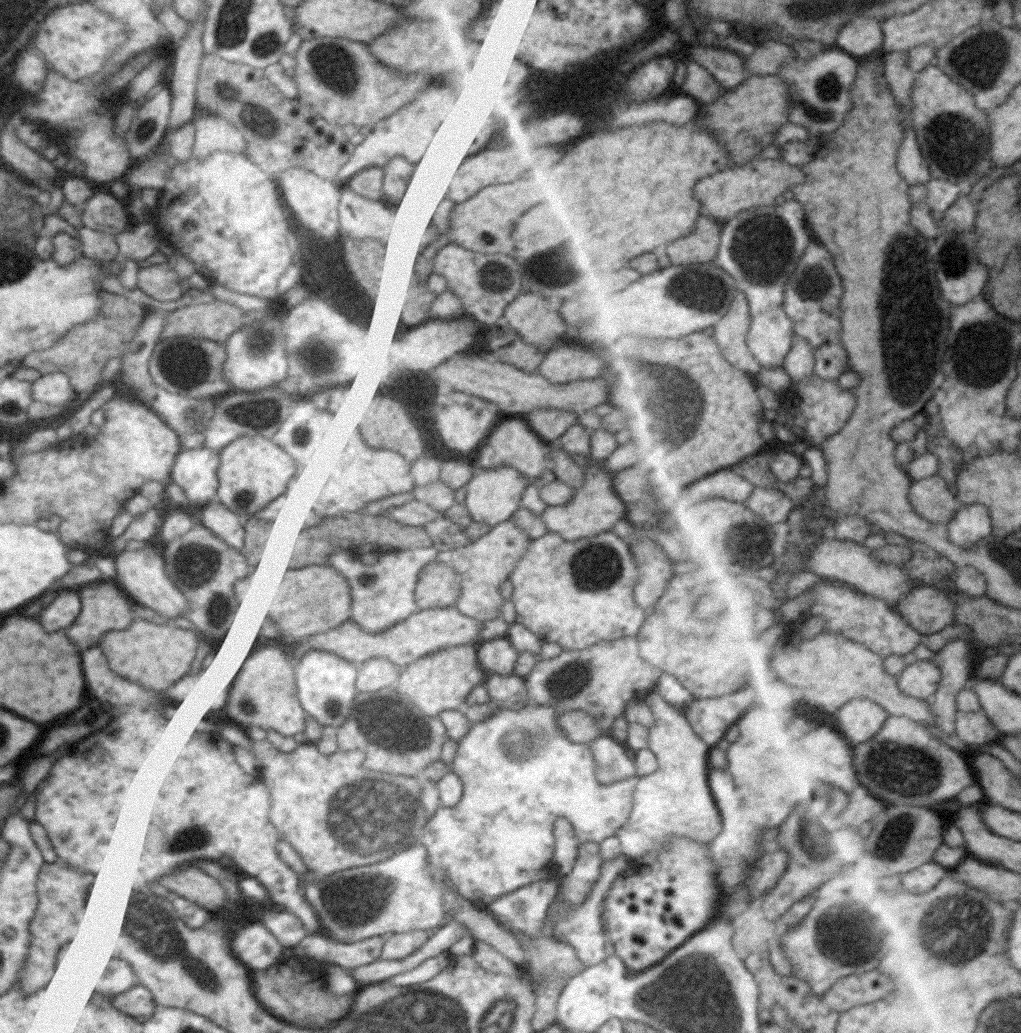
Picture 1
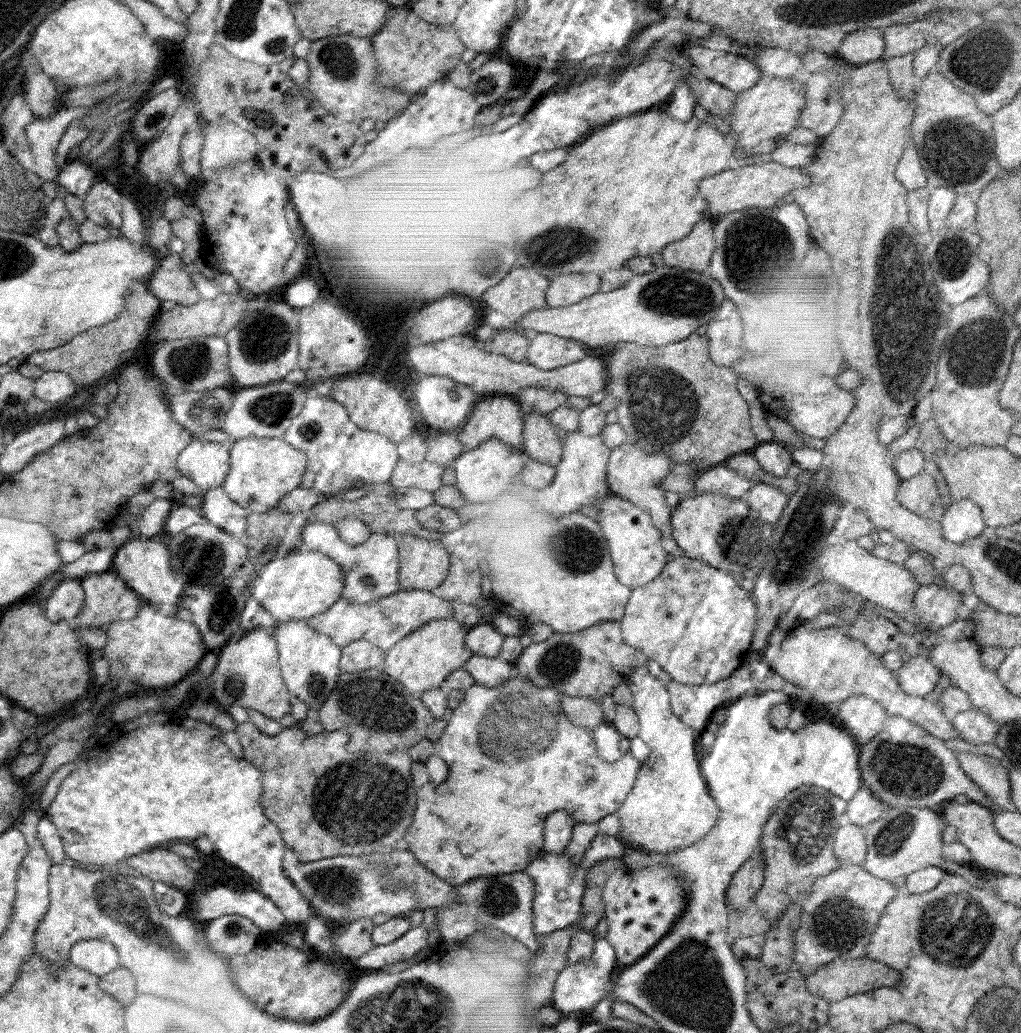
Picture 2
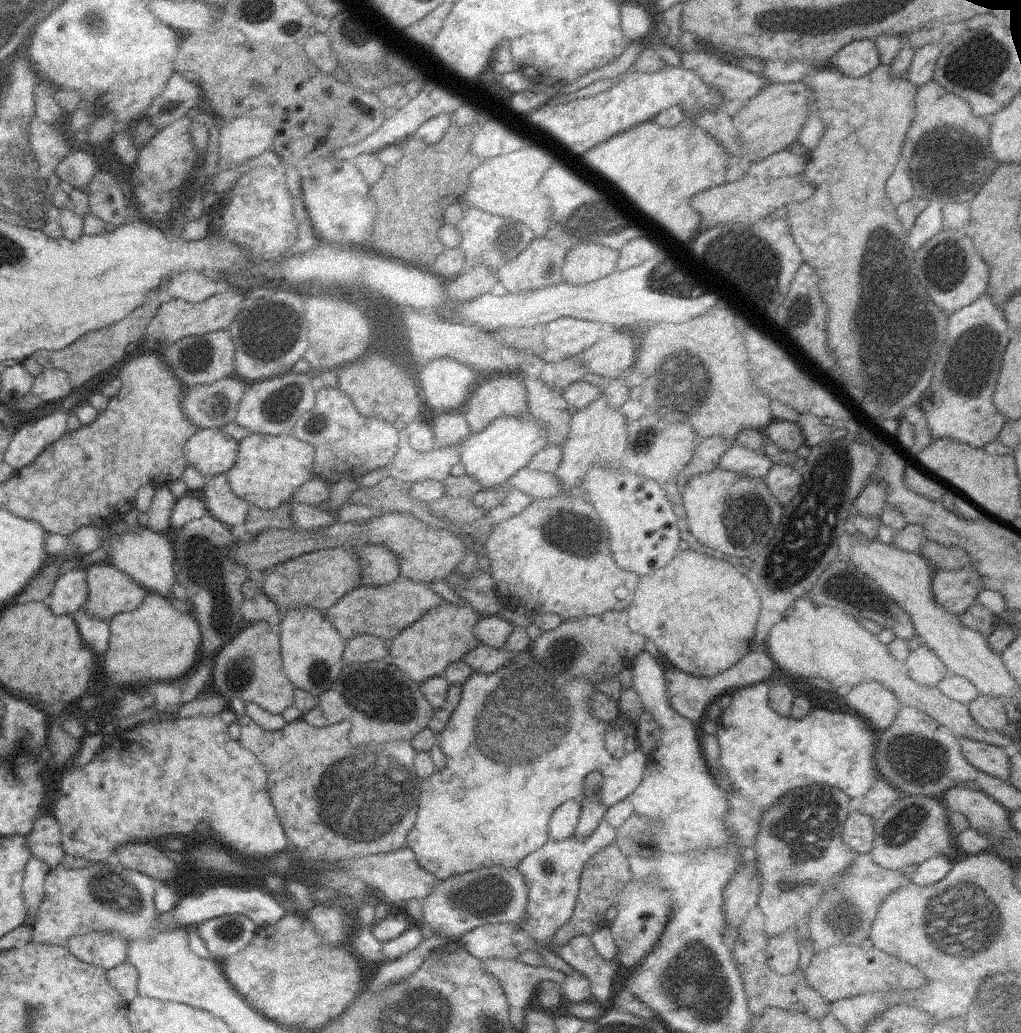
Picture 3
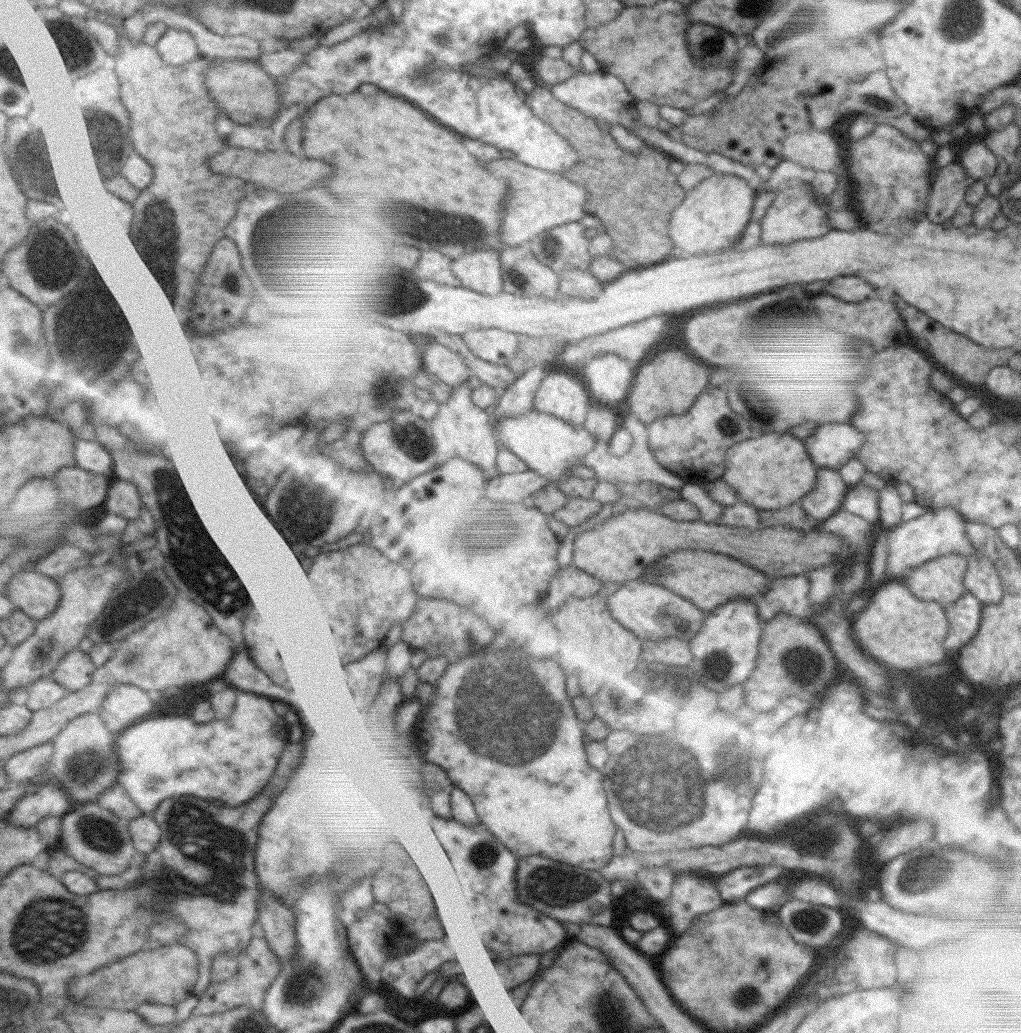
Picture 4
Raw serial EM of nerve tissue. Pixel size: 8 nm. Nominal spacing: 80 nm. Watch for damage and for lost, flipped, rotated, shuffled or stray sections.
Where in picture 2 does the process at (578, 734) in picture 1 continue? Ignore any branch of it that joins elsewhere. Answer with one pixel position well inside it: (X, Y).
(588, 713)

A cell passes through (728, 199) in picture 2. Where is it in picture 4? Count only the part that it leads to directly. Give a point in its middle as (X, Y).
(286, 173)

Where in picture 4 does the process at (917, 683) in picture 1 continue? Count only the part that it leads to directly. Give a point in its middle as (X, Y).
(73, 673)

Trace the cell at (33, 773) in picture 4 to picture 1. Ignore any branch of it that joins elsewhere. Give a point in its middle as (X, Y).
(1000, 786)

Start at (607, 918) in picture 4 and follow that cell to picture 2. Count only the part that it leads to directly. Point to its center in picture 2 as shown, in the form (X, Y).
(502, 903)

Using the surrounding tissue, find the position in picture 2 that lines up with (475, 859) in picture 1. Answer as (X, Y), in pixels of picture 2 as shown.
(463, 848)

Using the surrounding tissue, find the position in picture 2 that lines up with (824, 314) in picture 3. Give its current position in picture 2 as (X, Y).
(840, 294)

